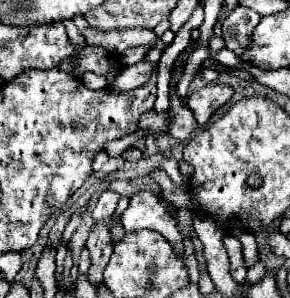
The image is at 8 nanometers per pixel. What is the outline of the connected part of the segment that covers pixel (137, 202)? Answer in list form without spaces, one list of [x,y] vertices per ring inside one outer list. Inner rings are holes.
[[[141,191],[131,197],[129,207],[121,215],[121,225],[125,233],[139,229],[157,231],[159,235],[167,237],[167,241],[171,241],[171,245],[175,247],[175,255],[183,253],[183,239],[167,205],[161,203],[151,191]]]

